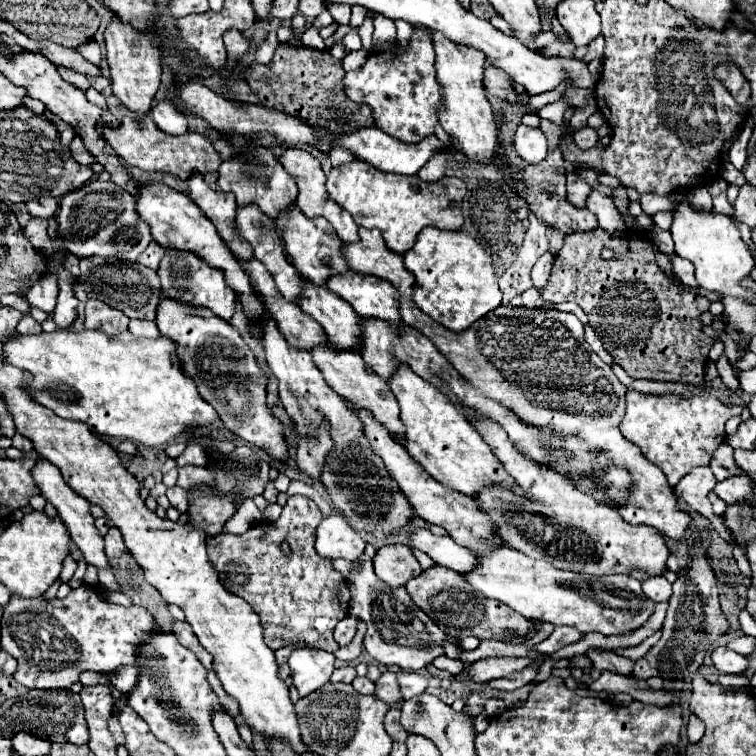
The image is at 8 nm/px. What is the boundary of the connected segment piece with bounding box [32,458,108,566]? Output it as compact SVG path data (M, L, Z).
M40 458L38 464L34 466L32 476L34 476L36 484L40 486L40 494L42 494L46 500L50 500L50 502L54 504L54 508L58 510L58 514L62 516L66 528L70 530L70 536L72 536L74 544L76 544L76 546L80 548L80 552L84 554L86 562L88 562L88 564L94 564L94 566L108 564L108 558L106 558L106 552L104 552L104 538L100 536L100 532L98 532L96 526L94 526L94 516L90 514L90 504L88 504L82 496L78 496L78 494L66 484L66 480L62 478L60 470L58 470L54 464L50 464L50 462L42 460L42 458Z

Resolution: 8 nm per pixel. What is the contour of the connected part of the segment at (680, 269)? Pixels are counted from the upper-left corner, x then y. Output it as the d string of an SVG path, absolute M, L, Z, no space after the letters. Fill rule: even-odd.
M674 256L674 260L672 260L672 272L674 272L686 286L700 288L700 284L694 280L694 266L692 266L688 260L684 260L684 258L680 258L680 256Z

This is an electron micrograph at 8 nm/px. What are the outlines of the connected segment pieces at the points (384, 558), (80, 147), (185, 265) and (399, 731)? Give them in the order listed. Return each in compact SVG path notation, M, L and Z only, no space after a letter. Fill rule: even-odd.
M404 544L382 546L374 556L374 572L388 586L404 586L408 580L422 572L412 550Z
M78 136L72 140L70 150L72 150L72 156L74 156L74 160L76 160L78 164L86 164L86 166L90 166L90 164L96 162L96 158L94 158L90 152L86 152L86 148L84 148L84 144L82 144L82 140L80 140Z
M168 250L164 254L164 258L160 260L158 276L162 280L162 298L178 300L178 302L188 304L188 306L208 308L208 310L212 310L216 316L220 316L226 322L232 318L234 308L236 308L234 290L228 288L228 284L224 282L224 274L220 270L210 268L196 254L180 252L180 250Z
M390 708L390 710L386 712L384 726L386 726L388 736L390 736L394 742L406 742L408 732L406 732L406 730L402 728L402 724L400 724L400 708Z

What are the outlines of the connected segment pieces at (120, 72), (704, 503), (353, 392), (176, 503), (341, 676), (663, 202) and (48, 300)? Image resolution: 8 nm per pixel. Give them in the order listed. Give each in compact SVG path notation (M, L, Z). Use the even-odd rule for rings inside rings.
M112 18L110 26L104 32L106 50L108 50L108 66L110 66L110 82L112 94L132 112L146 114L152 106L152 100L160 88L160 58L158 46L154 44L154 36L146 36L144 32L134 32L130 24L122 24L118 18Z
M708 466L706 468L694 468L694 472L688 472L688 476L684 476L676 484L674 496L678 498L678 502L688 504L690 510L706 516L712 522L712 526L720 532L720 538L724 538L730 546L734 546L734 538L730 536L730 528L726 528L722 516L714 514L712 504L708 500L708 494L712 492L714 484L716 484L716 478Z
M318 346L318 348L312 350L312 358L314 358L314 364L318 366L318 370L324 374L324 380L328 382L328 386L338 396L342 396L348 402L348 406L372 412L372 416L388 430L388 434L396 442L404 440L406 432L404 432L400 416L398 416L400 408L398 408L398 402L396 402L396 396L392 394L388 382L382 380L372 368L368 368L364 364L364 360L362 360L362 356L358 352L352 352L352 350L338 350L336 352L336 348Z
M172 486L166 490L166 496L170 500L170 506L178 508L180 512L186 512L188 510L188 492L184 488L178 488L178 486Z
M346 666L346 668L338 668L330 680L332 682L346 682L346 684L350 684L354 678L356 678L356 670L352 666Z
M640 194L640 204L646 214L656 214L660 210L672 210L674 202L668 196L656 196L656 194Z
M44 274L26 294L26 300L30 306L40 308L44 312L52 312L56 308L56 296L58 296L58 280L56 274Z

